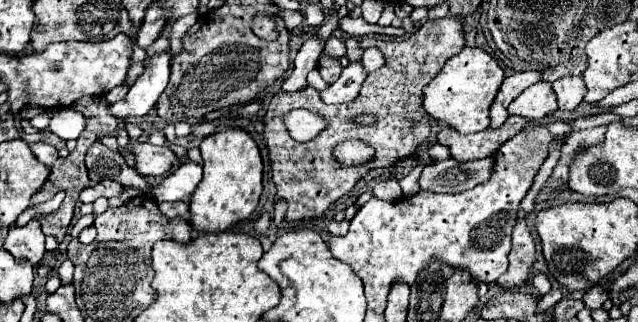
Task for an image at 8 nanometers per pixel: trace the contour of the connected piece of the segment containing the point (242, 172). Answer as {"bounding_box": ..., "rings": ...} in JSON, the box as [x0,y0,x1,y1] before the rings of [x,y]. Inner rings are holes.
{"bounding_box":[191,127,263,233],"rings":[[[221,127],[217,133],[207,135],[201,145],[203,179],[191,195],[191,225],[199,233],[227,231],[241,219],[247,219],[261,197],[263,159],[255,139],[239,127]]]}

